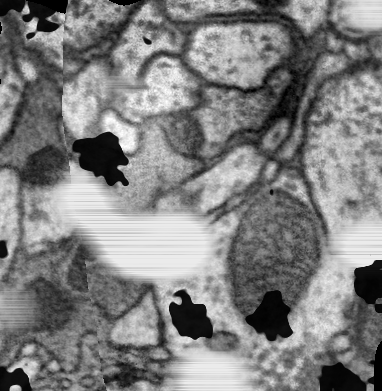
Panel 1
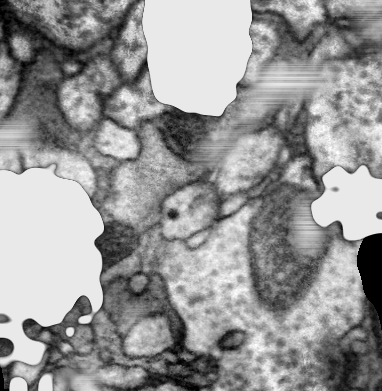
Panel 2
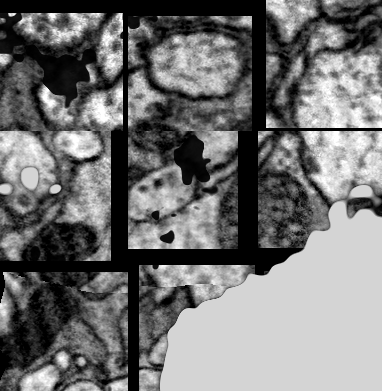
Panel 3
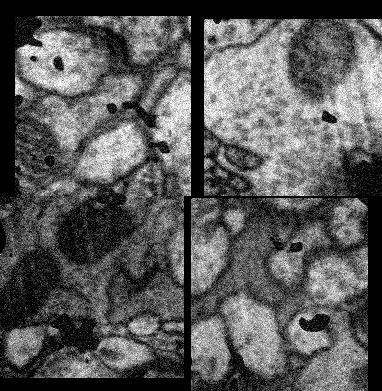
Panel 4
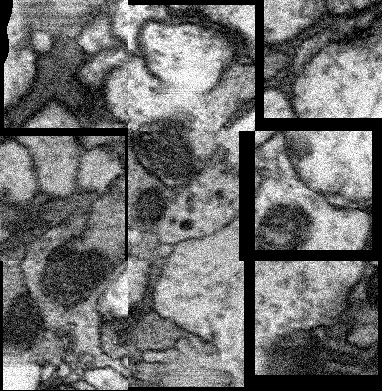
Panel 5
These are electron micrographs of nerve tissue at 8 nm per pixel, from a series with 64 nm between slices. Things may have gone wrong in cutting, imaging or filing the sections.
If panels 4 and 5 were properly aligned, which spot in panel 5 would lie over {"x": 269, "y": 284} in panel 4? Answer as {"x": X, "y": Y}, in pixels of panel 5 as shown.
{"x": 75, "y": 106}

